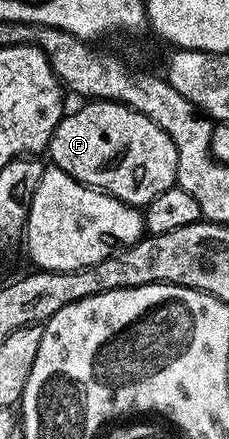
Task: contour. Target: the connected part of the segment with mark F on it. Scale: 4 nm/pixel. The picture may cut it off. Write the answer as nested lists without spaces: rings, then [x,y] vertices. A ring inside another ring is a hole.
[[[89,99],[82,105],[85,106],[74,113],[66,112],[55,127],[47,150],[47,156],[50,157],[48,160],[52,164],[67,171],[67,175],[71,175],[79,183],[100,189],[134,207],[149,205],[151,199],[177,185],[179,155],[175,151],[175,143],[171,143],[171,135],[167,135],[167,131],[163,131],[159,123],[120,101]]]

